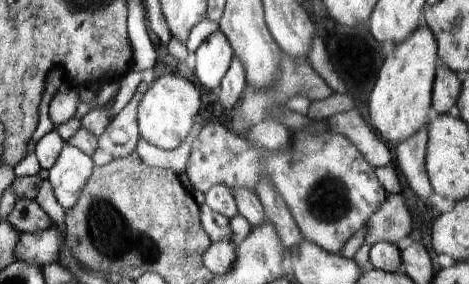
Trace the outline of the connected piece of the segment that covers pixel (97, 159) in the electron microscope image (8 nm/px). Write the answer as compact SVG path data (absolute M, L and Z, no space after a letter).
M147 71L128 104L111 119L106 131L98 136L97 148L91 157L95 165L105 166L112 160L128 157L136 150L137 141L141 137L138 106L152 83L152 72Z

